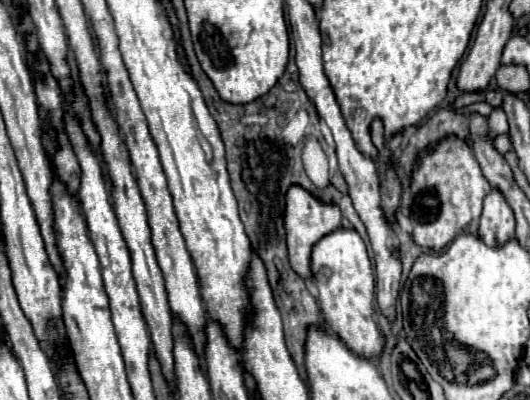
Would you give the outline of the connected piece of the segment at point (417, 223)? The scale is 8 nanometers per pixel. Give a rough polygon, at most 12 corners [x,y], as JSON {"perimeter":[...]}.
{"perimeter":[[446,137],[412,173],[412,239],[438,253],[482,215],[492,187]]}

